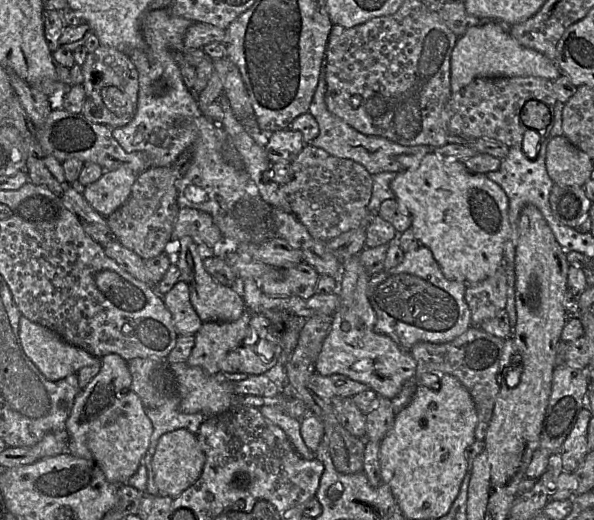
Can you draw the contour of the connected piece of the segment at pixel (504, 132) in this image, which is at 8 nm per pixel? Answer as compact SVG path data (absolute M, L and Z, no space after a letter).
M510 77L510 78L476 78L458 92L451 94L445 110L447 127L450 132L468 138L491 138L508 147L522 144L527 128L521 121L520 113L529 100L544 103L549 110L550 118L547 126L540 129L539 141L535 149L540 151L542 142L549 135L554 124L554 107L557 99L553 81L541 77Z

